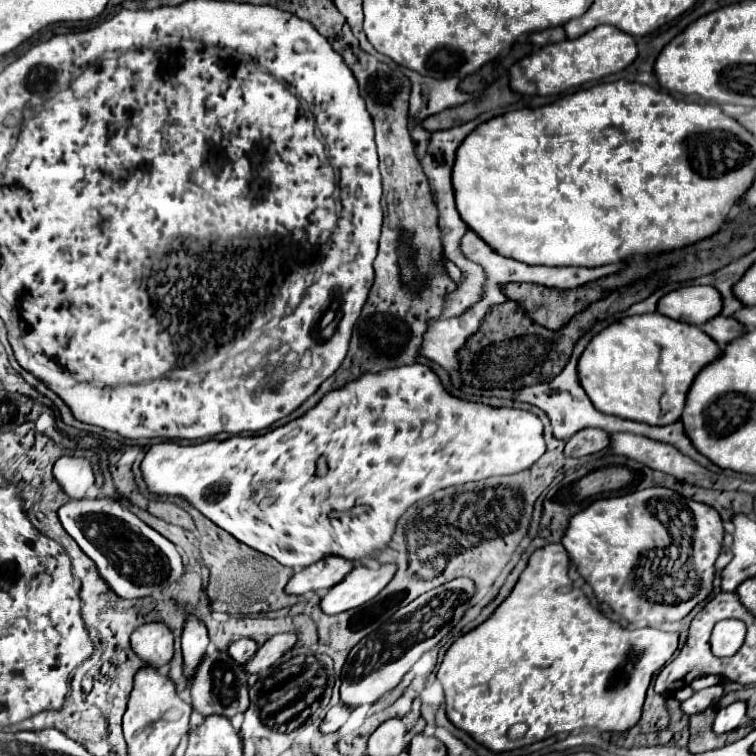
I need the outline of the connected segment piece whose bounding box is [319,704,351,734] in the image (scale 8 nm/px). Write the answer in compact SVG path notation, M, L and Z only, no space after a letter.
M337 704L337 706L333 706L329 712L327 712L327 716L323 718L323 722L321 722L321 726L319 726L319 730L323 732L323 734L329 734L329 732L335 732L347 718L349 718L349 714L351 714L351 710L347 710L343 704Z

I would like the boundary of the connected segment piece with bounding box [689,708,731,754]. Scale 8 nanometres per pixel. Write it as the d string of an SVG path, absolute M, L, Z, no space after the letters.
M707 708L705 712L689 718L689 724L691 724L689 750L691 750L691 754L715 750L715 748L731 742L731 734L715 734L713 732L713 728L711 728L713 720L715 720L715 708Z

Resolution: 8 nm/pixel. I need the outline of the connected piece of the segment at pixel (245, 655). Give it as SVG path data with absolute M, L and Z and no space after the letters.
M241 638L237 642L231 642L227 652L237 664L245 664L257 652L257 644L253 640L249 640L249 638Z

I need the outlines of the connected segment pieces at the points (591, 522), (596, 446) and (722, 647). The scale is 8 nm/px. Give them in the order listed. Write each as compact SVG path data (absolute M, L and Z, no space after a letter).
M647 488L593 502L571 518L561 544L599 602L609 604L629 622L647 620L649 626L657 626L661 622L679 622L709 596L715 576L713 564L721 552L723 534L723 522L711 506L683 498L669 488Z
M583 428L565 442L563 452L569 458L581 458L581 456L587 456L587 454L607 448L607 444L609 444L609 434L605 430Z
M741 620L717 622L711 634L711 650L717 656L731 656L743 646L745 634L747 634L747 628Z

